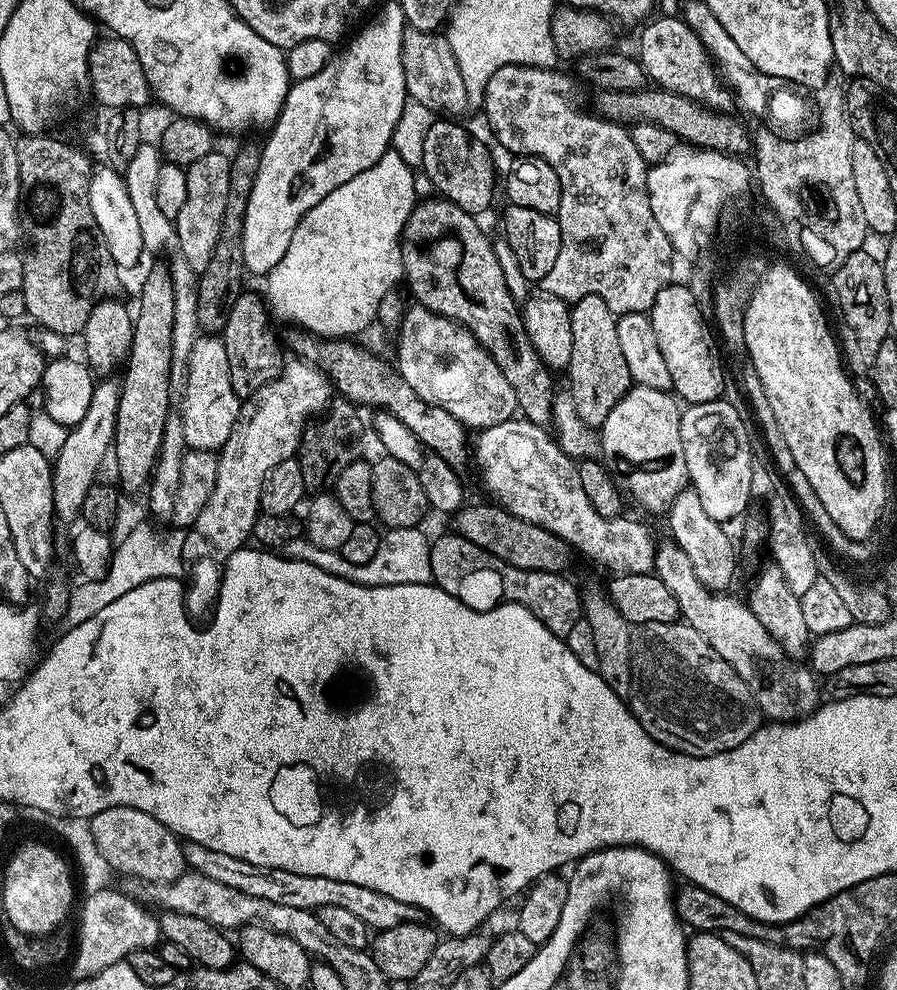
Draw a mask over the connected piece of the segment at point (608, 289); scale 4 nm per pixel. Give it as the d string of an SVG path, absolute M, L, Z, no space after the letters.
M533 65L502 66L487 83L482 105L489 126L496 131L497 142L509 148L513 157L536 156L548 162L554 174L558 174L562 193L554 215L559 222L560 249L550 274L544 276L543 291L567 302L598 294L617 317L628 312L651 313L658 294L673 283L674 253L670 238L666 238L654 218L654 210L650 210L649 161L644 161L641 145L625 125L606 120L599 114L587 116L582 109L575 108L568 96L575 94L577 81L571 75L559 76L557 72Z

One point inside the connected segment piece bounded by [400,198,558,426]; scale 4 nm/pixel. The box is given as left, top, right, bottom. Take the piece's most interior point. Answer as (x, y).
(452, 269)

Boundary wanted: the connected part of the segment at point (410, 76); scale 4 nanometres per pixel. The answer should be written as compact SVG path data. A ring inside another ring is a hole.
M408 30L404 33L401 56L405 68L405 90L411 103L421 104L435 114L447 114L452 118L459 117L459 112L469 111L466 87L463 85L458 61L451 53L447 35Z

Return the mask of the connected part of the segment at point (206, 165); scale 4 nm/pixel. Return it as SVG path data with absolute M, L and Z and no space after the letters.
M214 150L206 154L206 158L198 158L198 162L186 169L186 202L174 221L176 243L179 255L197 274L210 266L210 254L214 254L214 242L218 242L226 210L226 194L230 194L231 165L231 159L227 155L223 156L220 150Z

